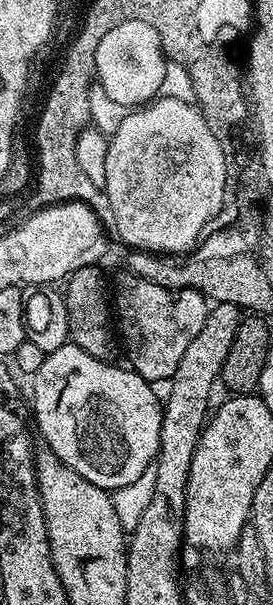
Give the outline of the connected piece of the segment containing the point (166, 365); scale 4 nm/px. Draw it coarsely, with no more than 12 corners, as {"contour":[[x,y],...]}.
{"contour":[[122,274],[113,315],[126,362],[170,381],[209,300]]}

